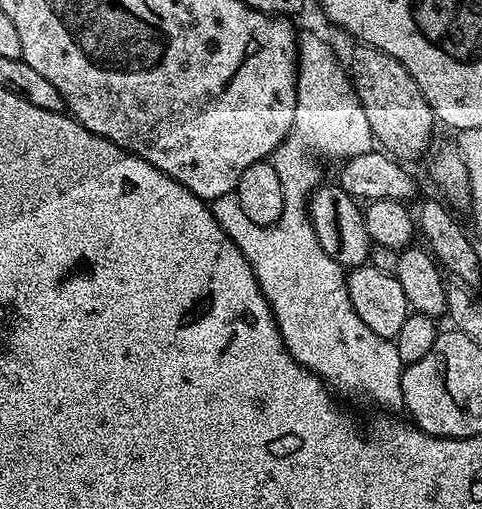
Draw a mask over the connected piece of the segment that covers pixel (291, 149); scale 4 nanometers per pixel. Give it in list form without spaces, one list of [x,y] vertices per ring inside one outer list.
[[[303,35],[298,41],[294,131],[272,157],[284,190],[282,217],[269,228],[260,226],[244,215],[234,194],[213,201],[212,211],[218,225],[252,266],[258,289],[272,310],[292,358],[321,376],[331,389],[339,388],[350,396],[367,396],[382,408],[401,409],[404,365],[400,354],[393,340],[380,338],[352,310],[352,298],[348,298],[346,289],[347,273],[324,254],[308,211],[315,188],[323,183],[318,159],[327,156],[345,162],[371,151],[375,140],[343,61],[338,61],[328,41]]]

